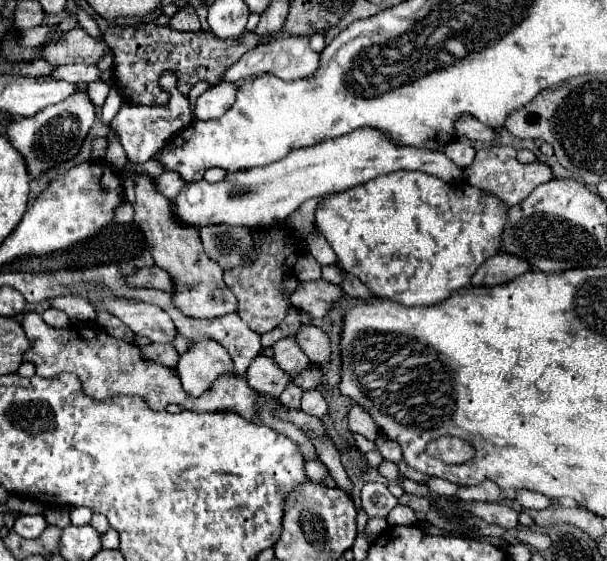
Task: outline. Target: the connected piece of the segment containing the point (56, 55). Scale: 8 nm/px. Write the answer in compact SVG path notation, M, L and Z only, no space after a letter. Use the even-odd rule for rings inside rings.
M75 27L71 31L61 33L57 41L49 41L41 47L41 57L51 65L65 65L65 63L85 63L97 65L103 53L109 47L103 41L97 41L85 33L85 29Z

